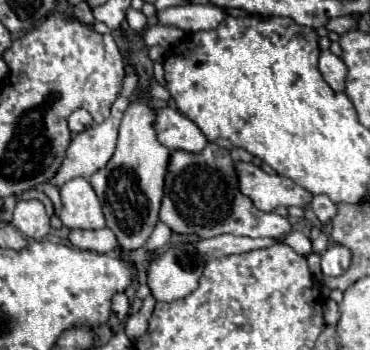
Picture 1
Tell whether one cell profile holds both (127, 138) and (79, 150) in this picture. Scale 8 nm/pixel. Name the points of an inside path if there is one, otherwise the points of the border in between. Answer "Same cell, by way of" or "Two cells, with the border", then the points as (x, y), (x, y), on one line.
Two cells, with the border (89, 179), (90, 176), (94, 175), (94, 172), (104, 168), (114, 155), (120, 122), (131, 102)

